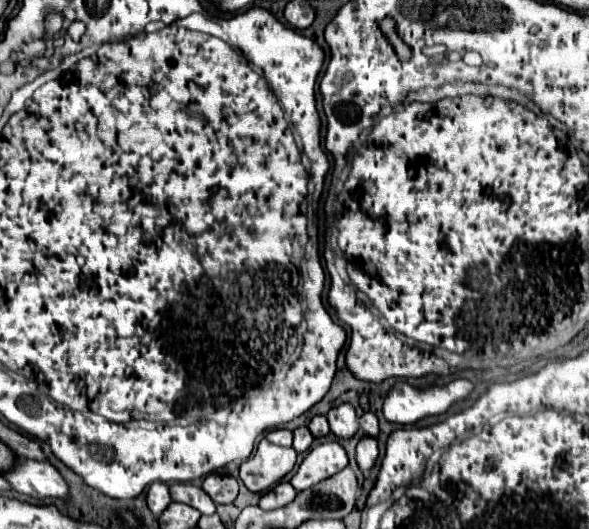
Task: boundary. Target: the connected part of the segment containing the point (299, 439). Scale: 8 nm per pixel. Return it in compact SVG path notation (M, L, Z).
M300 426L300 428L294 430L294 444L292 444L292 448L296 452L306 452L312 446L312 442L314 442L314 438L312 438L308 426Z

